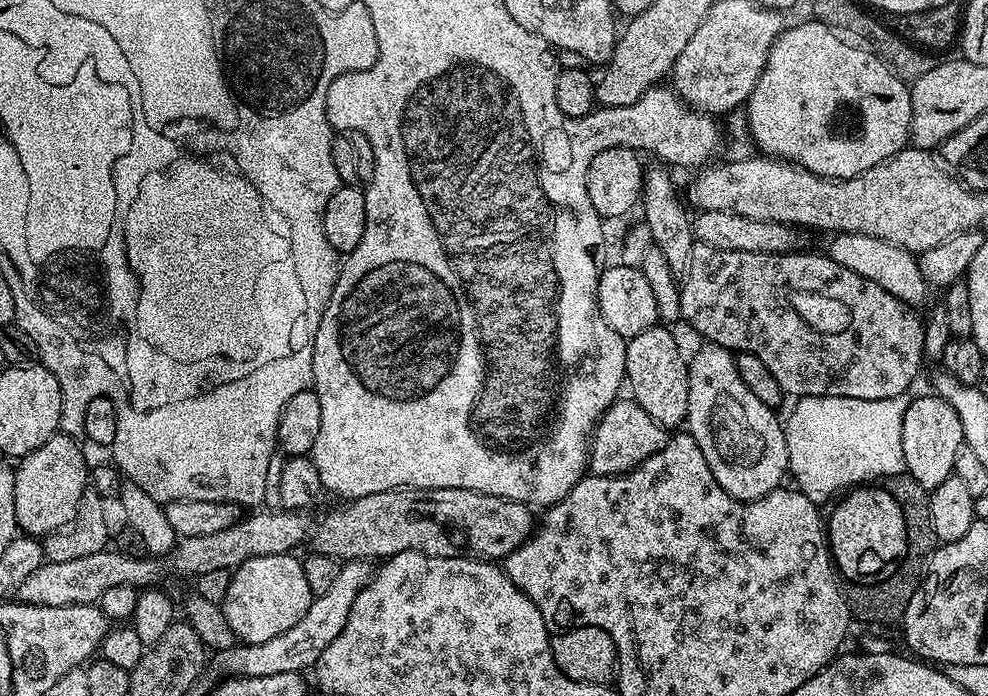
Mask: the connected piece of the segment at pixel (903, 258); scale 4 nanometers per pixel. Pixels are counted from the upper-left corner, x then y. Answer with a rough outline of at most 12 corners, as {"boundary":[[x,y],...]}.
{"boundary":[[837,232],[826,254],[909,306],[930,293],[919,259],[877,236]]}

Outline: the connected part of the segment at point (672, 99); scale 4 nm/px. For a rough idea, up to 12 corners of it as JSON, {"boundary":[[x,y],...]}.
{"boundary":[[671,87],[627,107],[631,139],[665,165],[707,165],[721,125]]}

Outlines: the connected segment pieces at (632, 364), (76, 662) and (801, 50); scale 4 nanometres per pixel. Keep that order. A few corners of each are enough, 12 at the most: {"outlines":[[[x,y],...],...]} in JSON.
{"outlines":[[[671,327],[626,343],[626,388],[654,422],[688,419],[688,360]],[[22,604],[38,620],[50,680],[97,655],[110,627],[96,604]],[[815,18],[746,103],[755,147],[849,180],[909,143],[912,93]]]}

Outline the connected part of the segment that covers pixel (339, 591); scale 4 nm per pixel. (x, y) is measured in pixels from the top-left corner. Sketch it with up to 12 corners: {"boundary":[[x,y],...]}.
{"boundary":[[367,560],[338,579],[290,630],[215,653],[220,674],[266,677],[315,669],[368,585]]}

